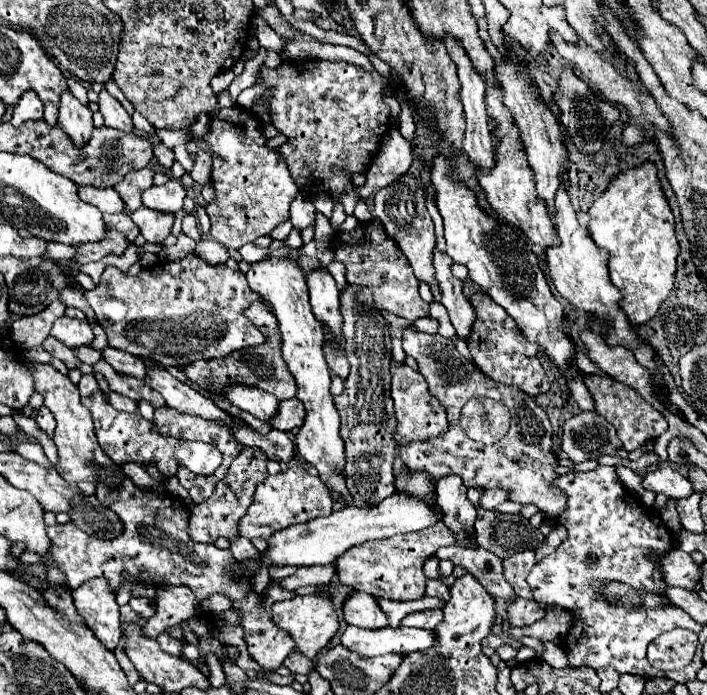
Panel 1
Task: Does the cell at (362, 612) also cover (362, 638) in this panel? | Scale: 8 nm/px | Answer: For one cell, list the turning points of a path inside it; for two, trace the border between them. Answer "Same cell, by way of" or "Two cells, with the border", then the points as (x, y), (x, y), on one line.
Two cells, with the border (347, 624), (361, 627), (361, 629), (370, 630), (384, 629), (388, 626)

